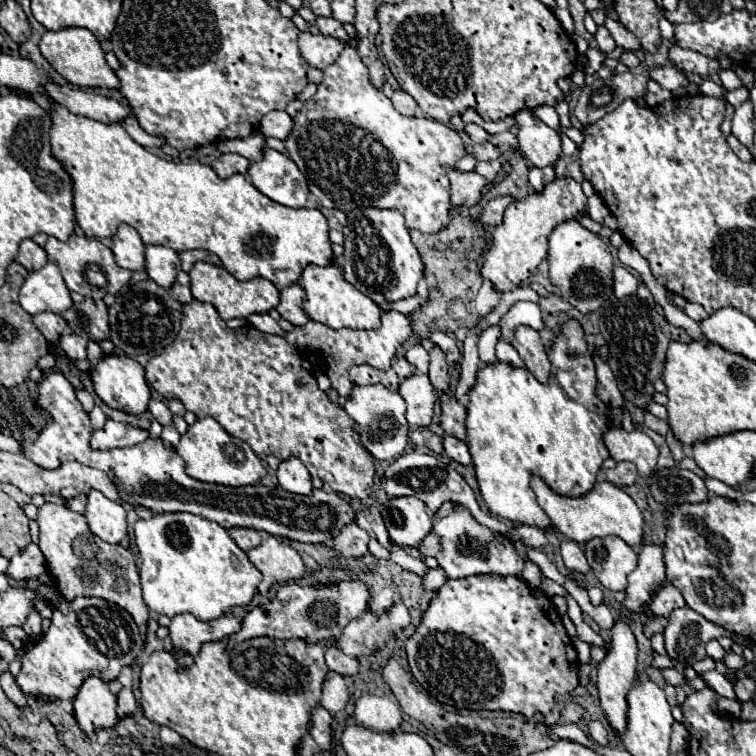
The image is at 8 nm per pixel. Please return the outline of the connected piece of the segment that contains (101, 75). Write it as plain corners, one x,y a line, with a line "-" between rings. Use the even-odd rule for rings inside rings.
61,29
61,31
47,31
39,43
41,55
49,61
49,65
71,85
77,87
107,87
107,89
119,89
121,83
115,75
115,71
105,61
105,51
101,49
99,41
89,29

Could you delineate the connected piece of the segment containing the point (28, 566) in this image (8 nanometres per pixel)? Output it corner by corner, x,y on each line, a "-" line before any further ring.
29,543
23,551
11,557
7,575
15,581
27,581
45,573
45,569
47,569
47,563
43,559
43,553
35,543

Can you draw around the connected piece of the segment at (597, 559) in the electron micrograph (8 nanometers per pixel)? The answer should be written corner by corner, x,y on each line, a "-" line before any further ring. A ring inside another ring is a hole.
615,535
587,541
585,557
601,585
611,591
623,591
627,575
637,567
637,553

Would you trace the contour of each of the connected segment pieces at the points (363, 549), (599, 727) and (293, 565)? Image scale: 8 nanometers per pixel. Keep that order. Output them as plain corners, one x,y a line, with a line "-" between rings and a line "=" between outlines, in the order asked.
351,523
351,525
343,527
343,531
333,539
333,551
339,557
359,559
367,553
367,543
369,543
367,531
359,529
355,523
=
591,721
588,725
589,727
589,734
591,738
599,743
602,746
605,746
608,744
608,733
602,723
599,721
=
267,537
259,547
247,551
249,561
263,573
259,593
267,595
273,585
285,581
297,581
305,575
303,559
289,543
281,543
275,537

